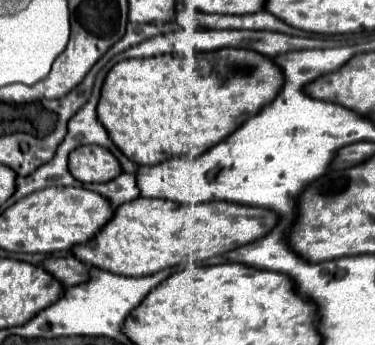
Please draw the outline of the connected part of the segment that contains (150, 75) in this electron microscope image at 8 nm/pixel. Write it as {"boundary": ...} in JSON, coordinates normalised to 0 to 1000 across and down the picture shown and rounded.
{"boundary":[[[592,139],[523,162],[405,162],[315,180],[283,220],[261,301],[261,348],[288,377],[299,412],[363,475],[427,475],[469,452],[533,452],[640,371],[661,336],[720,301],[757,249],[741,186],[677,145]]]}

